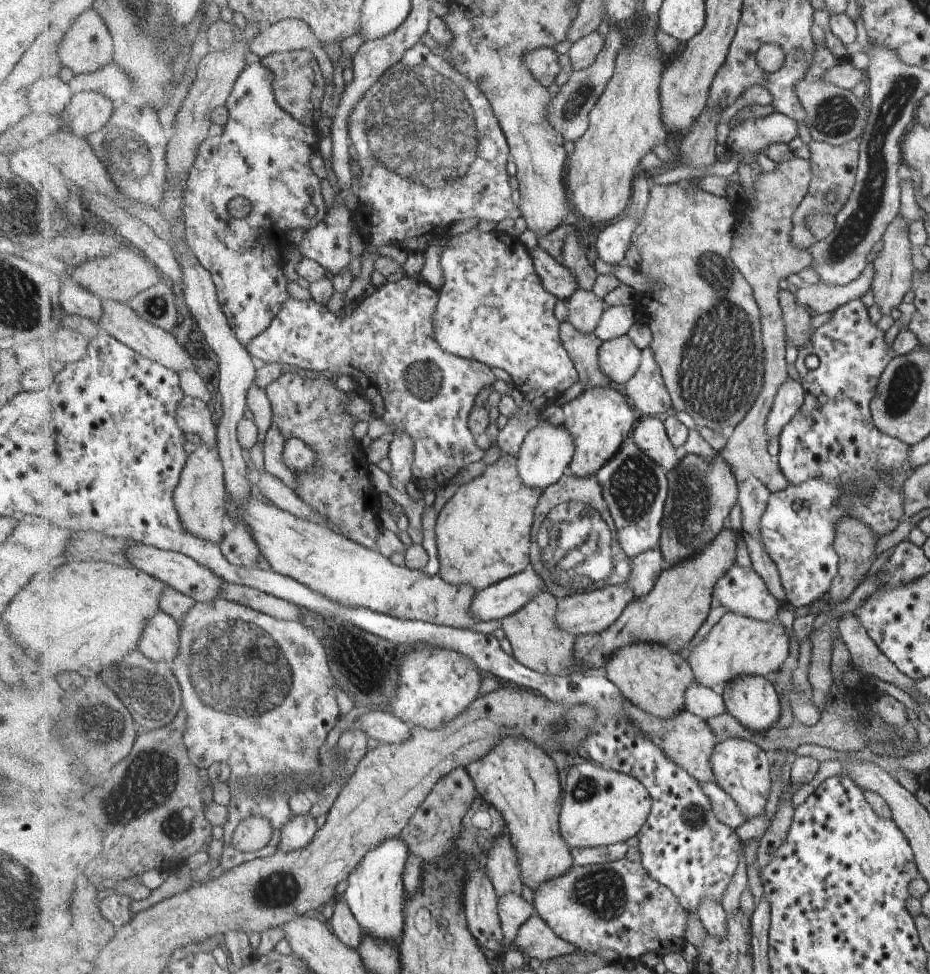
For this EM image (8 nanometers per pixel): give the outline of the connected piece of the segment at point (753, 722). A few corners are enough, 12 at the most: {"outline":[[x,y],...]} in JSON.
{"outline":[[745,675],[722,693],[727,711],[754,733],[781,718],[770,677]]}

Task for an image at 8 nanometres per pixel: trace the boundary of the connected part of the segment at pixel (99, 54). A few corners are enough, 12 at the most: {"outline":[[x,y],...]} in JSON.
{"outline":[[83,12],[63,42],[67,75],[84,75],[113,62],[108,23]]}

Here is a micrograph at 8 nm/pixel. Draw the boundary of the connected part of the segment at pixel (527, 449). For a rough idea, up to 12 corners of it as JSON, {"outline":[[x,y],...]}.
{"outline":[[542,418],[517,455],[520,477],[545,491],[569,472],[576,438]]}

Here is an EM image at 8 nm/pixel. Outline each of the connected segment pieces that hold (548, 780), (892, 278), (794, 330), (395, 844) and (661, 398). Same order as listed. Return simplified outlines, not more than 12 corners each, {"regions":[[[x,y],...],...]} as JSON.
{"regions":[[[508,737],[467,766],[506,820],[533,892],[575,862],[559,770]],[[908,222],[885,227],[872,292],[881,314],[910,290]],[[781,289],[787,340],[797,349],[810,341],[815,315]],[[384,842],[344,897],[367,936],[401,946],[410,845]],[[652,347],[626,382],[629,402],[643,417],[673,408]]]}

